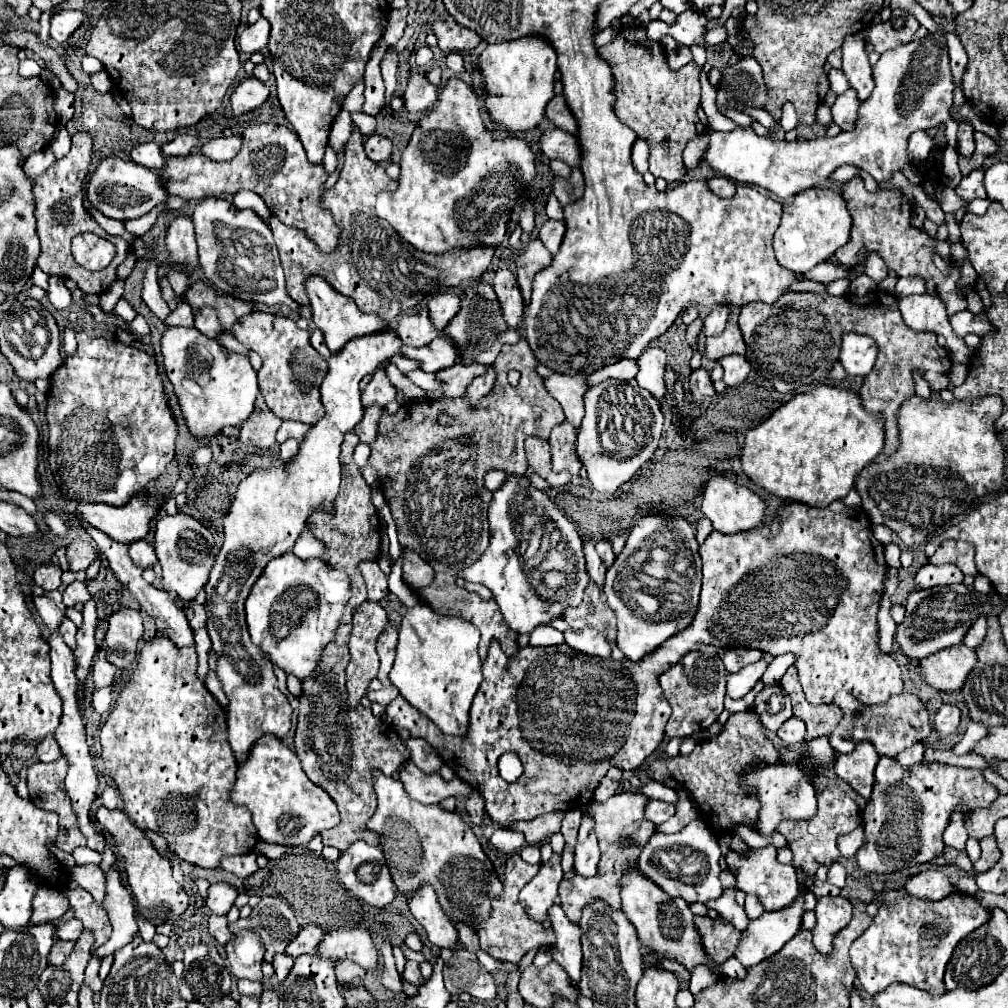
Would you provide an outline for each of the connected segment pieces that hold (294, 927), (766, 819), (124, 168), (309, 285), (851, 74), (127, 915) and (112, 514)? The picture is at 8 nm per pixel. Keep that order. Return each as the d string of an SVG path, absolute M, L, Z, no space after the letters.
M266 896L256 908L252 908L248 918L240 918L238 922L230 924L230 930L254 930L264 942L266 962L272 962L274 954L284 952L290 940L294 940L294 936L300 932L300 924L284 900Z
M766 766L766 768L754 768L748 774L742 776L742 784L748 788L758 790L758 798L762 802L760 810L760 834L772 834L776 830L776 824L782 820L804 820L812 818L816 814L816 792L810 784L810 770L802 766Z
M118 156L102 158L96 170L86 180L86 200L104 216L114 220L130 220L148 214L154 206L166 200L166 190L160 176L132 160L122 160Z
M314 276L306 282L306 292L308 292L308 298L310 298L310 304L312 304L312 322L318 326L318 330L324 334L324 340L326 340L326 346L330 348L330 352L338 352L344 348L346 342L350 342L352 338L358 338L358 336L368 336L368 334L374 334L374 332L384 332L388 328L388 322L378 318L378 314L366 314L366 312L360 312L358 306L338 294L334 288L330 288L320 276Z
M860 34L848 36L842 44L842 52L844 52L842 72L848 78L850 88L856 90L858 100L864 102L874 90L872 66L868 62L868 54L864 50L864 38Z
M118 860L110 866L110 870L104 872L104 876L106 876L106 898L102 902L102 908L106 910L114 930L112 930L110 940L92 952L94 958L104 958L112 954L114 950L128 944L134 934L138 934L132 894L122 886Z
M144 490L120 508L114 508L114 506L108 506L108 504L78 504L76 516L78 518L82 516L82 520L86 520L86 524L102 530L104 534L108 534L112 540L116 540L120 544L132 544L136 540L146 538L146 534L150 532L150 522L154 520L156 510L162 508L162 502L164 502L162 494L150 494L148 490Z

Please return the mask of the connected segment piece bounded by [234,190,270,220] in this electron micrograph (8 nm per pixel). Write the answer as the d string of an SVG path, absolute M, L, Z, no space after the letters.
M238 190L238 194L234 194L234 204L238 208L254 208L256 214L260 214L264 220L268 220L270 216L268 206L262 202L262 198L258 194L252 194L250 190Z

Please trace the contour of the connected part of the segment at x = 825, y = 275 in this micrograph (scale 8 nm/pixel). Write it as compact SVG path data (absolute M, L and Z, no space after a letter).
M828 260L824 264L818 264L814 266L810 272L806 274L796 274L798 280L814 280L814 282L832 282L832 280L838 280L838 278L848 278L850 280L850 270Z

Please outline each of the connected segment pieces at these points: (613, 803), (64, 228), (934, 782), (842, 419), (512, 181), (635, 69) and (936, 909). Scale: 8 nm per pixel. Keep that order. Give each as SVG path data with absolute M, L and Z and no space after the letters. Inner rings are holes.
M628 790L618 792L606 802L592 802L592 818L596 822L596 836L600 844L600 862L598 862L598 874L588 880L570 880L560 884L560 896L562 906L570 922L580 924L582 910L588 902L602 900L612 910L620 908L620 878L626 872L632 872L630 866L636 866L638 854L642 852L642 846L648 842L648 838L654 834L654 824L646 820L644 808L648 804L648 796L644 796L640 790Z
M80 132L80 134L72 136L70 152L64 158L56 160L42 174L42 178L34 180L36 220L38 220L38 236L40 236L40 246L42 246L38 264L46 274L56 274L56 276L74 280L84 294L102 294L116 280L116 268L130 254L130 244L122 236L106 234L84 210L84 180L90 174L90 170L88 170L90 160L92 160L90 156L92 156L92 140L86 132ZM80 232L96 232L96 236L106 238L116 246L118 256L114 258L114 262L108 268L104 268L100 272L90 272L74 262L72 252L70 252L70 240Z
M882 756L876 766L872 796L862 810L866 840L856 854L856 862L866 874L890 874L906 866L930 862L944 854L942 834L956 808L962 814L970 814L990 806L996 798L998 790L994 784L986 782L982 770L936 762L904 768L896 758Z
M818 386L806 394L796 394L790 402L774 410L766 422L748 430L740 450L740 462L742 472L768 494L786 502L826 508L854 488L858 472L882 448L882 422L864 412L856 394L834 386Z
M458 78L448 80L448 84L444 86L444 90L442 90L440 96L438 96L438 102L434 104L434 108L432 108L430 112L426 112L426 114L422 116L422 120L418 122L418 126L416 126L416 130L414 130L414 134L412 134L412 138L410 138L406 150L402 152L400 168L402 168L402 170L400 170L400 178L398 178L398 182L400 182L398 190L396 190L396 192L382 192L382 194L378 194L378 200L376 200L376 214L378 214L380 218L388 220L388 222L392 224L392 228L398 230L398 234L400 234L408 244L412 244L416 250L430 252L430 254L444 254L444 252L448 252L448 250L452 250L452 248L456 248L456 246L496 246L496 244L500 244L500 242L504 240L504 234L506 234L504 230L506 230L506 226L508 226L508 214L506 214L506 216L502 214L502 206L504 206L504 210L506 210L506 208L512 210L516 198L522 196L522 194L526 194L526 186L522 184L522 180L524 180L524 182L532 182L532 180L534 180L534 174L536 174L534 152L530 150L528 142L522 140L522 138L516 138L516 136L508 136L508 138L504 138L504 140L494 140L492 134L486 130L486 126L484 126L484 122L482 122L482 116L480 116L480 98L472 92L470 86L466 86L466 84L464 84L462 80L458 80Z
M630 24L628 28L622 28L616 38L608 44L598 48L600 56L610 62L610 68L614 72L616 80L616 116L630 126L638 138L644 138L650 146L650 172L656 178L664 178L668 182L678 182L680 178L686 176L684 172L684 162L682 162L682 150L688 140L692 140L696 132L696 122L698 122L698 106L700 106L700 66L696 62L686 64L680 70L670 70L666 62L666 54L660 42L650 40L646 36L646 28L638 24ZM662 142L668 142L668 146L662 146Z
M886 890L878 898L878 914L866 932L850 946L852 966L862 988L874 996L892 982L904 982L930 994L944 994L944 968L956 944L990 920L976 896L954 892L938 902L920 900L904 890Z

